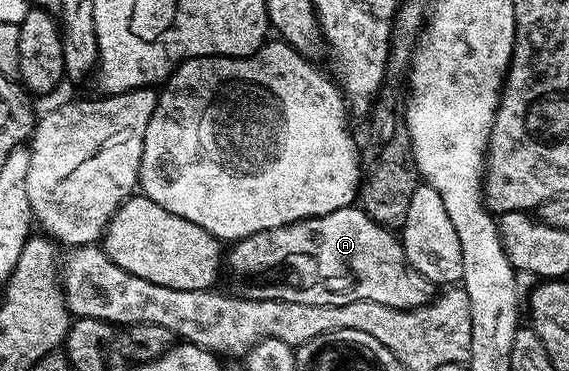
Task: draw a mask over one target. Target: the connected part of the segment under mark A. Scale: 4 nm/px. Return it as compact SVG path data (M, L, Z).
M350 207L331 211L327 215L319 215L311 219L296 221L283 227L275 227L267 231L259 231L247 235L241 241L232 242L228 246L223 257L223 269L229 273L228 287L236 296L247 300L279 300L287 303L315 303L316 305L342 305L343 303L355 303L356 301L370 301L371 303L383 303L383 307L395 307L396 309L409 309L409 269L405 265L409 262L405 254L405 248L401 245L398 234L394 230L387 229L379 223L371 220L365 214L364 208Z

